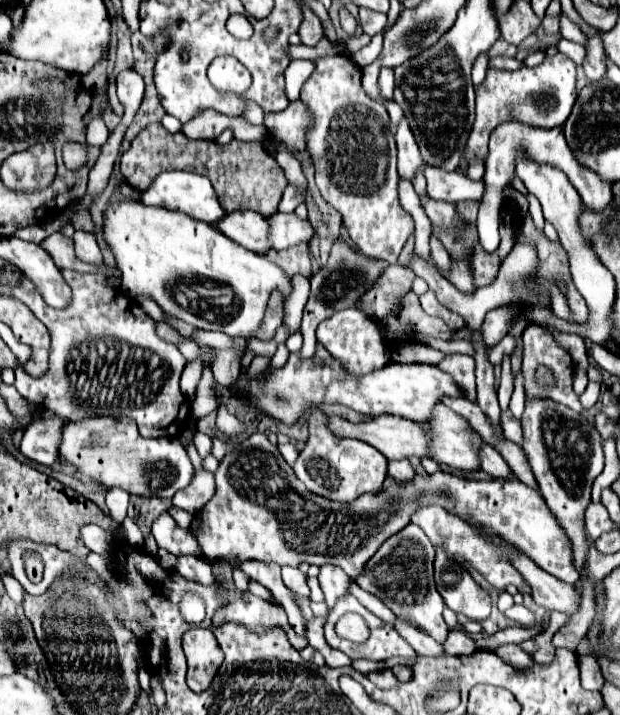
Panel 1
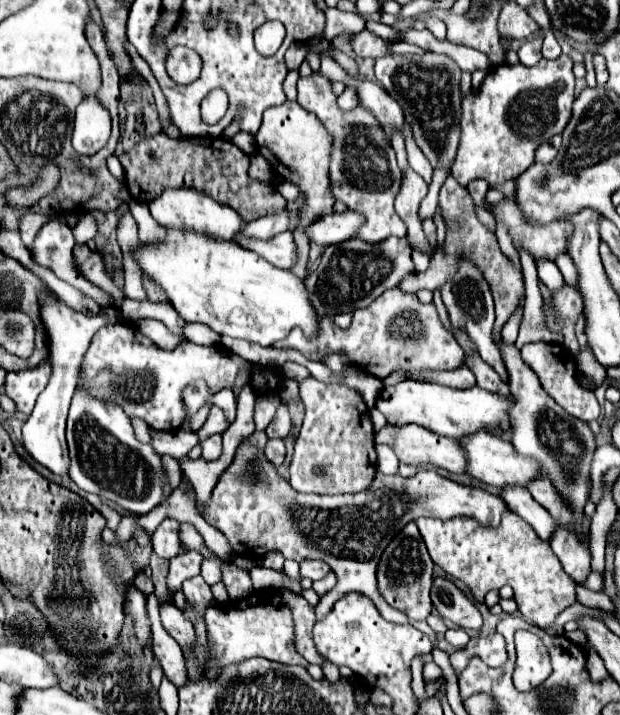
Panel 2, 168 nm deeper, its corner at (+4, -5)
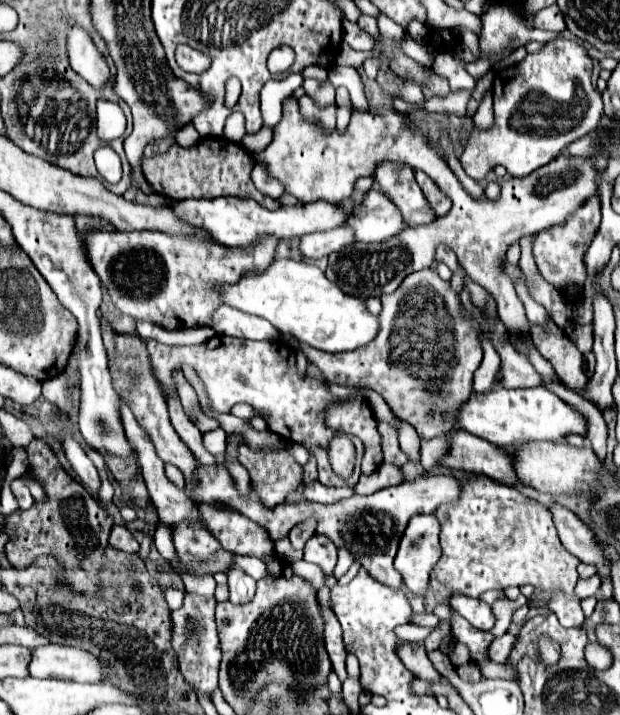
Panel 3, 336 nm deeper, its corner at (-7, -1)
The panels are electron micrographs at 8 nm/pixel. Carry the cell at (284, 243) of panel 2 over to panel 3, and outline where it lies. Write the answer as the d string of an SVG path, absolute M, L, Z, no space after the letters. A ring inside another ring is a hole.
M342 226L342 228L334 228L334 230L328 230L328 232L314 232L314 234L306 234L300 238L298 242L298 248L302 252L302 256L308 256L308 258L322 258L322 256L328 256L332 252L338 252L340 248L348 246L354 242L354 232L352 228L348 226Z

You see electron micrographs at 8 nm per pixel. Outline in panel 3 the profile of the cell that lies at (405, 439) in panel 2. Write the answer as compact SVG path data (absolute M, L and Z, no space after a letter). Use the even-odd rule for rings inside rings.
M452 430L448 440L450 454L444 458L446 468L478 472L508 486L518 484L514 458L504 448L488 444L488 440L480 440L464 430Z

